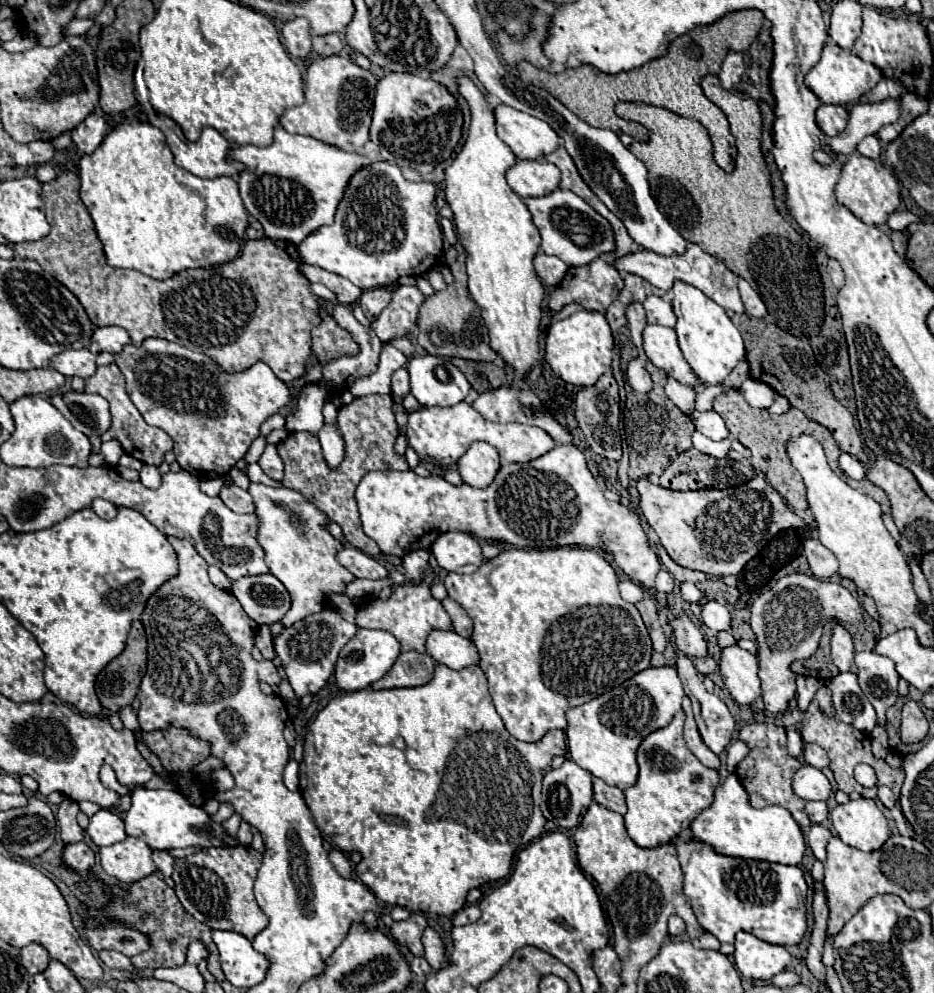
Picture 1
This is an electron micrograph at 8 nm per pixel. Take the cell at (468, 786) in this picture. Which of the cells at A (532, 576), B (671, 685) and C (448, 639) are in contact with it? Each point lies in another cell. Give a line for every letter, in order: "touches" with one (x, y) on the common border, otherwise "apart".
A: touches (502, 719)
B: touches (565, 742)
C: touches (455, 668)

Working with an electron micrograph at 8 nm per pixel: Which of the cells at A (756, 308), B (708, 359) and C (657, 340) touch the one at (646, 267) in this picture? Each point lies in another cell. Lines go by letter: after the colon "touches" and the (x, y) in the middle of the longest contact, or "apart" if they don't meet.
A: touches (740, 295)
B: touches (701, 291)
C: apart

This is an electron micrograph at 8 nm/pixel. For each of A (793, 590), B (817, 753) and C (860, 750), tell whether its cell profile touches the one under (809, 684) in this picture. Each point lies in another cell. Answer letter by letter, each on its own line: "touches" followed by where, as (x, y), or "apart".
A: touches (795, 687)
B: apart
C: touches (812, 698)

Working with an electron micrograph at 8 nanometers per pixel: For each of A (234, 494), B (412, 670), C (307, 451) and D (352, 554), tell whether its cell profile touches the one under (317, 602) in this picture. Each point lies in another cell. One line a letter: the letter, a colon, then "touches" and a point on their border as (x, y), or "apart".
A: touches (252, 500)
B: apart
C: touches (310, 501)
D: touches (341, 564)

